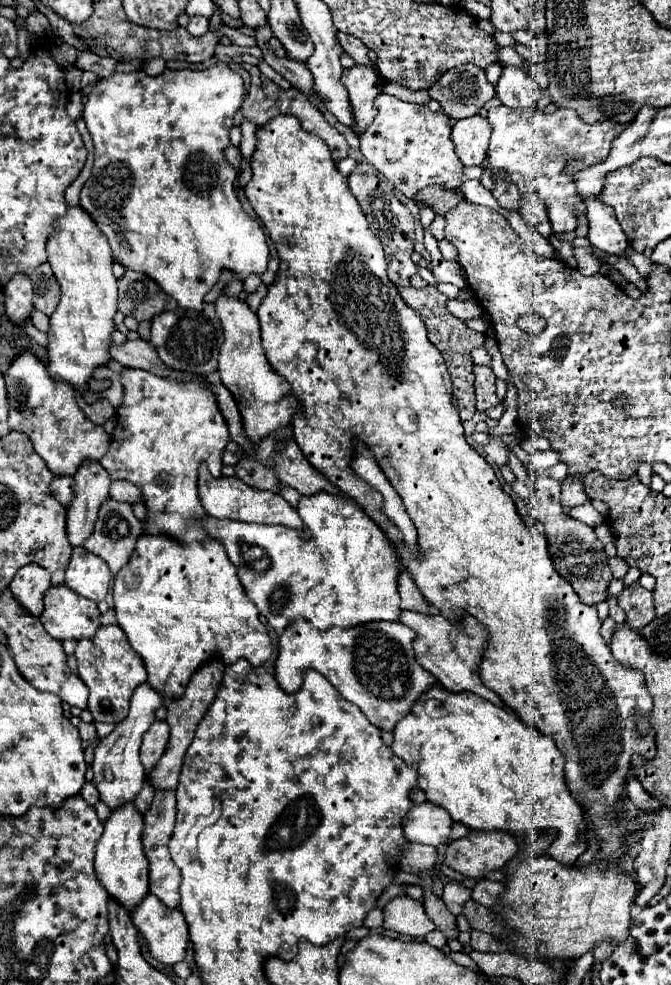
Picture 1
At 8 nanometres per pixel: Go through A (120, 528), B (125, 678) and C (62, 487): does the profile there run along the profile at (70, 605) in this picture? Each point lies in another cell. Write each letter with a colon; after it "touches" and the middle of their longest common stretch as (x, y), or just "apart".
A: apart
B: touches (90, 637)
C: apart

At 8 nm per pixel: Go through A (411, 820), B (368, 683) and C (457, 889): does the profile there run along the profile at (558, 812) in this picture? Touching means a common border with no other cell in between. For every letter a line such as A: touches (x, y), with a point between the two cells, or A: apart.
A: touches (443, 809)
B: touches (412, 707)
C: apart

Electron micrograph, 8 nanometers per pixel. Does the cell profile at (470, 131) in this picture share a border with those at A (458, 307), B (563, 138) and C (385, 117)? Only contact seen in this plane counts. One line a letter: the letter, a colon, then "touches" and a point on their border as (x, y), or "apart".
A: apart
B: touches (489, 135)
C: touches (453, 148)

